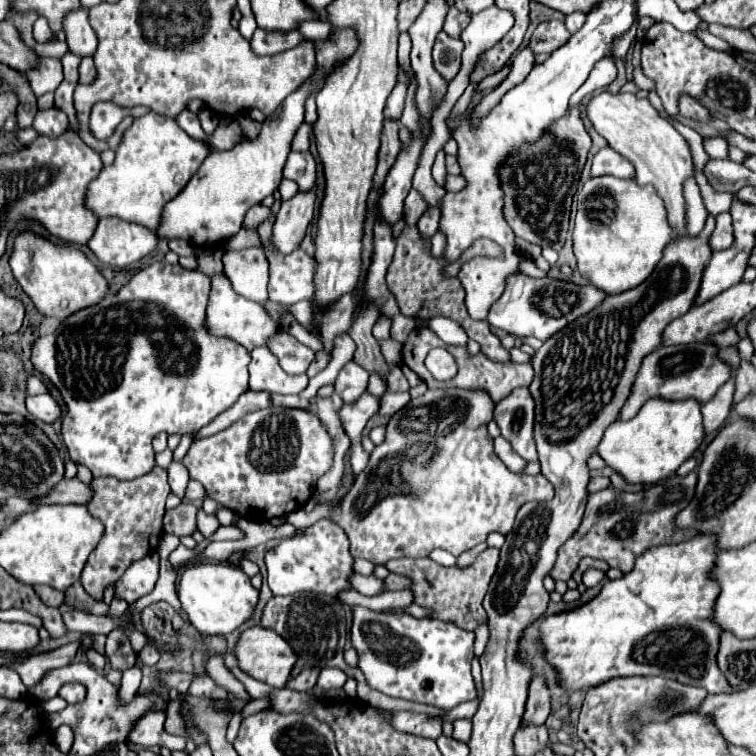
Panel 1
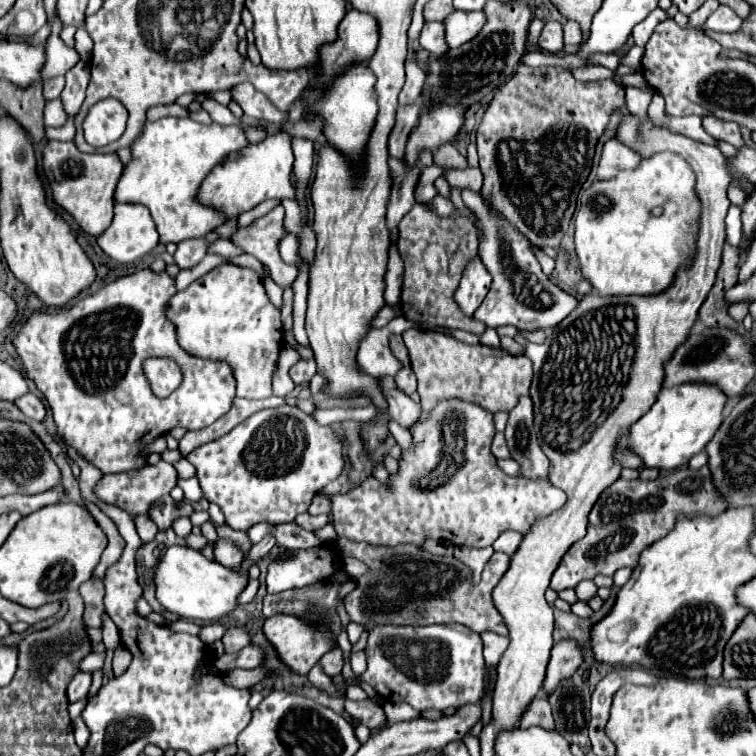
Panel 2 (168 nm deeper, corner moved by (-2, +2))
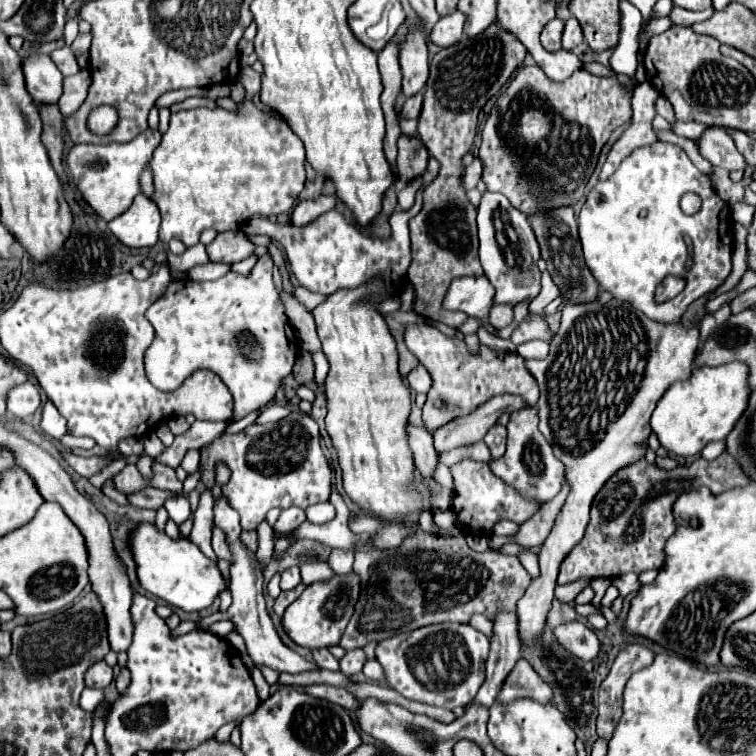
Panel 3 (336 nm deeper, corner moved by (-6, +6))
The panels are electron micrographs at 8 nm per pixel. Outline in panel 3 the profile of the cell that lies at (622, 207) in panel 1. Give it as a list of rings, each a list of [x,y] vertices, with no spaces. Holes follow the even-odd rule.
[[[655,142],[641,146],[621,162],[609,180],[597,182],[579,214],[579,238],[585,264],[599,286],[613,294],[613,298],[627,300],[647,318],[659,322],[679,322],[691,302],[715,290],[731,272],[733,220],[729,208],[715,194],[711,180],[673,144]],[[685,192],[695,192],[701,198],[701,208],[693,216],[683,214],[679,208],[679,200]],[[641,210],[647,210],[645,218],[639,216]],[[725,210],[727,220],[721,222],[721,212]],[[689,256],[693,260],[691,268],[687,268]],[[667,274],[681,274],[687,286],[673,300],[655,304],[655,284]]]

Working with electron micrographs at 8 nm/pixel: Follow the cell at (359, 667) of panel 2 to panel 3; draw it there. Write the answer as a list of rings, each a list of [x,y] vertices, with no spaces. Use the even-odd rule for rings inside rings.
[[[367,660],[365,668],[363,668],[363,674],[373,682],[383,682],[385,680],[385,672],[383,672],[383,668],[377,660]]]

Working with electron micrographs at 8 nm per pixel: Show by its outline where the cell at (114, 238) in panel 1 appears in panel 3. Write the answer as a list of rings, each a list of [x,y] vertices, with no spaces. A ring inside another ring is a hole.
[[[139,194],[133,204],[115,220],[109,222],[111,232],[131,248],[147,248],[157,242],[161,226],[161,214],[155,202],[143,194]]]

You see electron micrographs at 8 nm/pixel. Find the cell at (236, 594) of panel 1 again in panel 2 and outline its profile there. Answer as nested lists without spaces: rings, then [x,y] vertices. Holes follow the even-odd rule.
[[[265,536],[259,544],[251,546],[249,552],[245,552],[243,564],[233,570],[217,560],[205,558],[199,550],[185,548],[185,546],[171,546],[165,550],[163,558],[159,560],[155,568],[155,586],[157,586],[157,600],[171,612],[179,614],[181,618],[189,620],[209,620],[217,622],[219,618],[231,614],[237,608],[237,600],[241,592],[247,586],[249,580],[249,568],[265,556],[275,546],[275,538]]]

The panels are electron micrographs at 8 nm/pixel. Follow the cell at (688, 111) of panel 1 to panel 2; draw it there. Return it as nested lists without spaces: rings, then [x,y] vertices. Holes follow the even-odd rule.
[[[701,116],[701,120],[703,120],[705,132],[711,134],[713,138],[719,138],[723,142],[729,142],[729,144],[733,144],[737,148],[743,146],[739,124],[729,122],[729,120],[719,120],[717,116]]]

